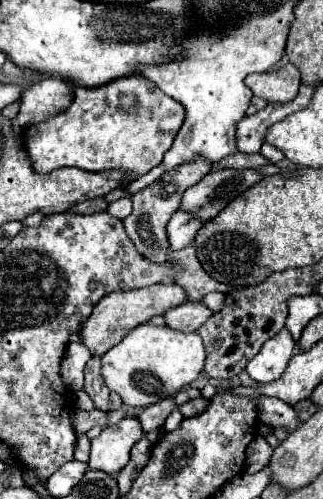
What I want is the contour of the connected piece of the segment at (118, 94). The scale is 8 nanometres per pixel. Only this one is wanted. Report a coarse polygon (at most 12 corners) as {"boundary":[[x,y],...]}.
{"boundary":[[144,76],[26,128],[38,174],[162,162],[184,112]]}

